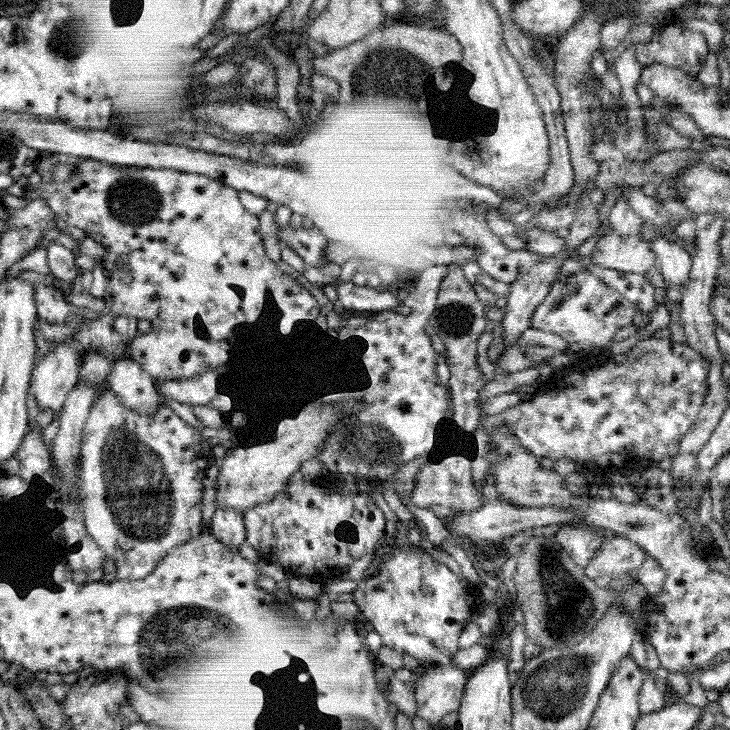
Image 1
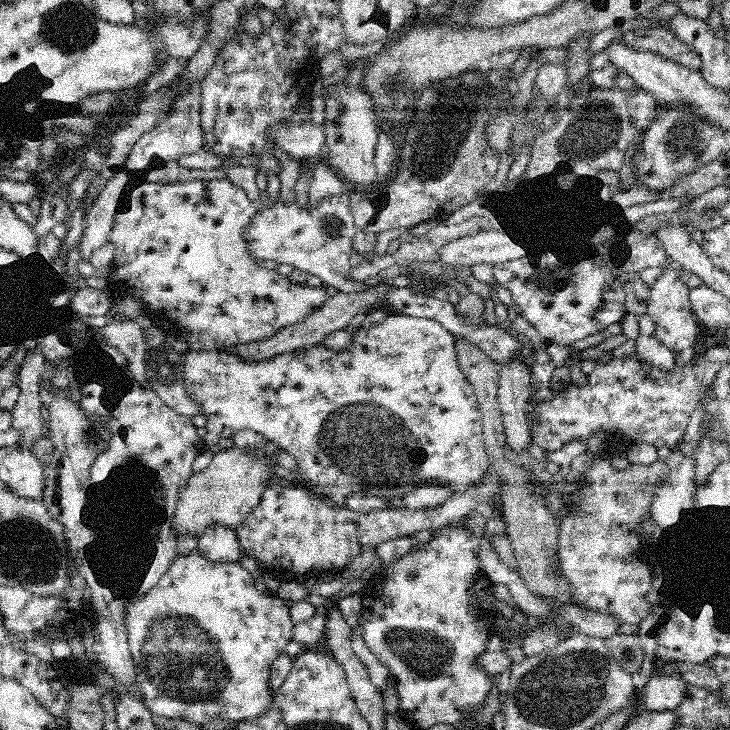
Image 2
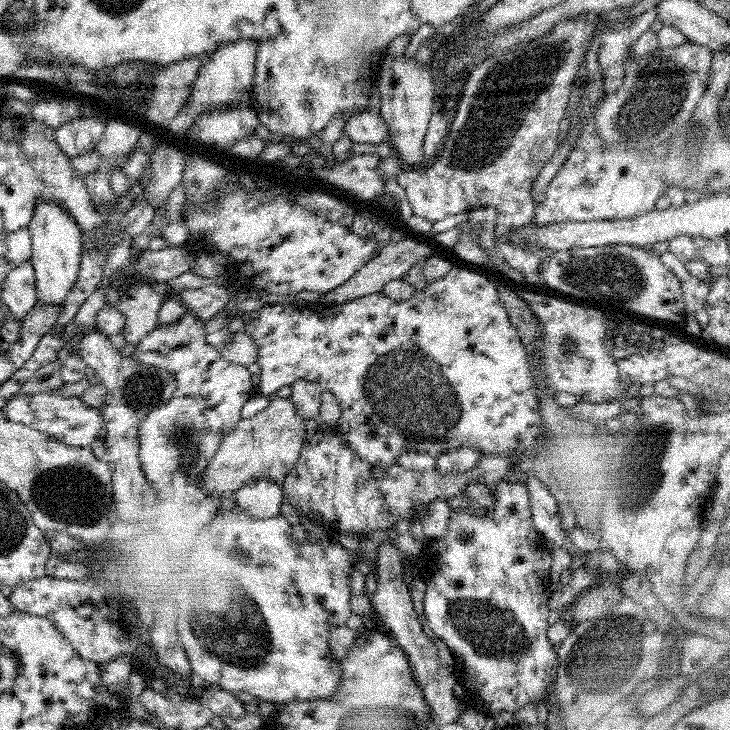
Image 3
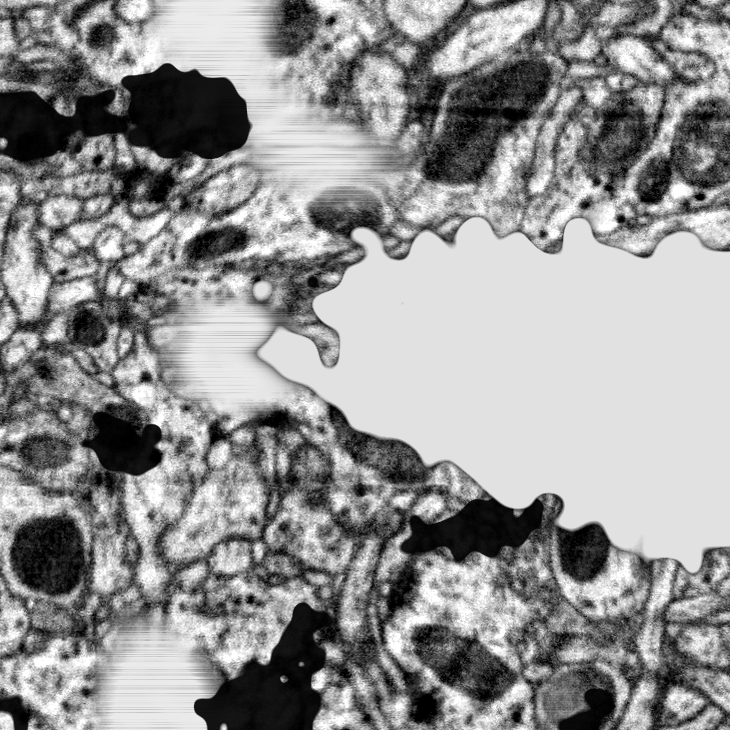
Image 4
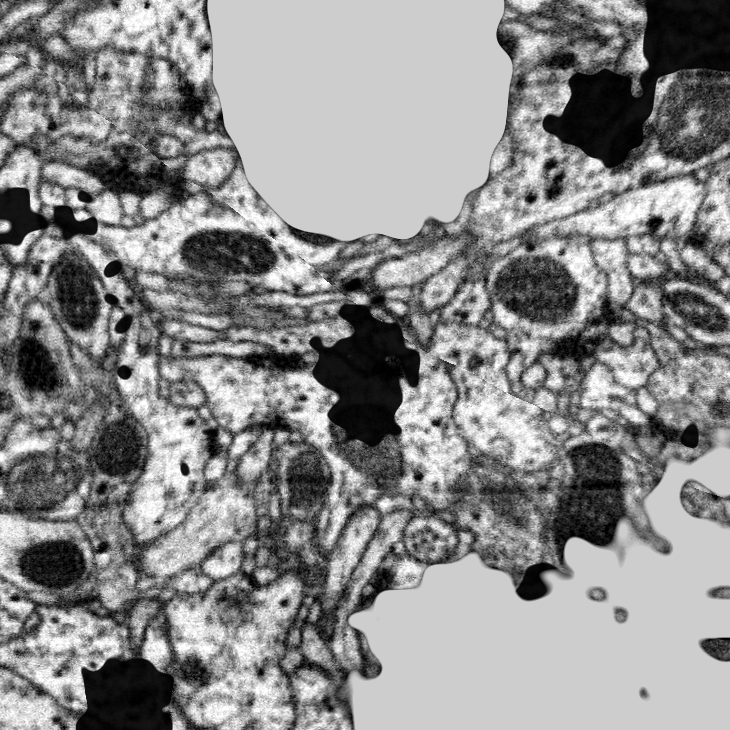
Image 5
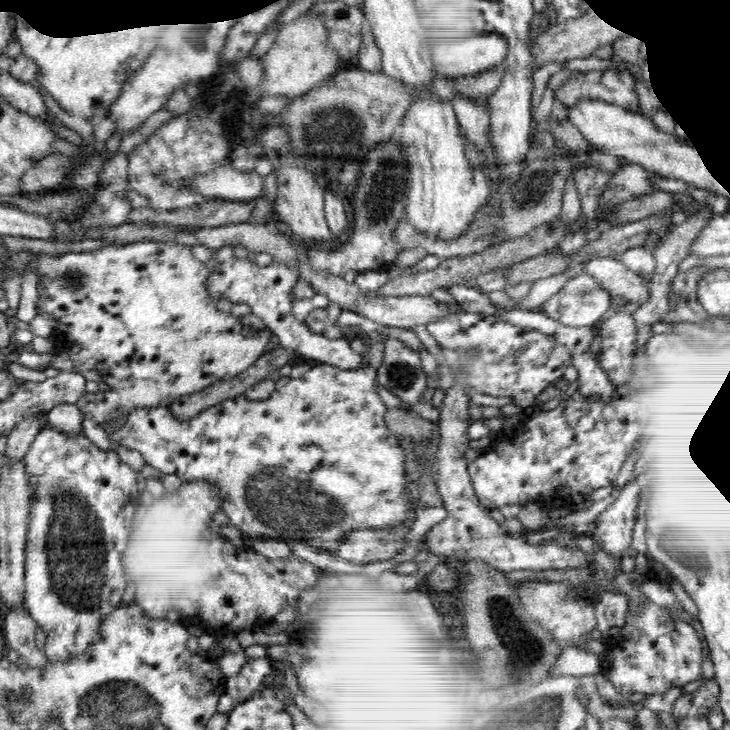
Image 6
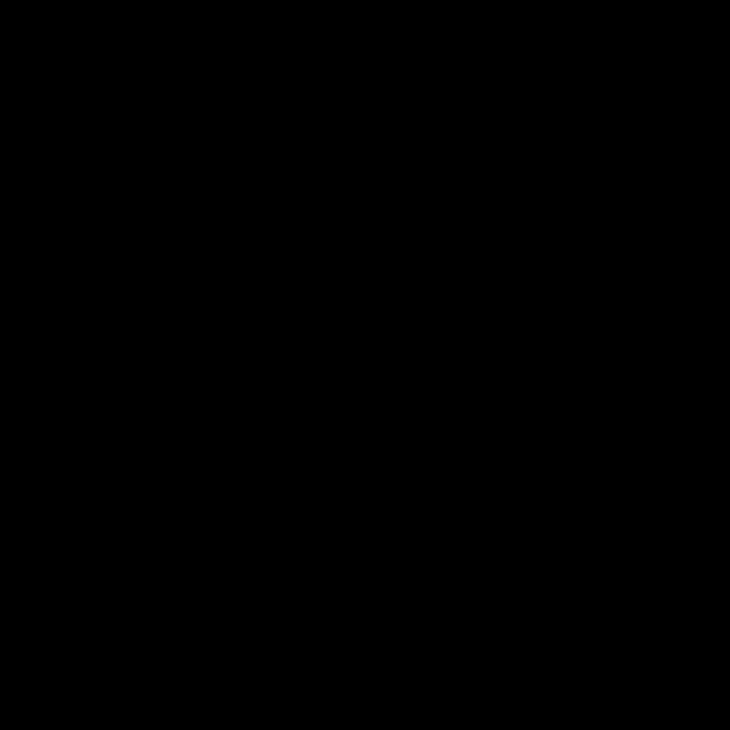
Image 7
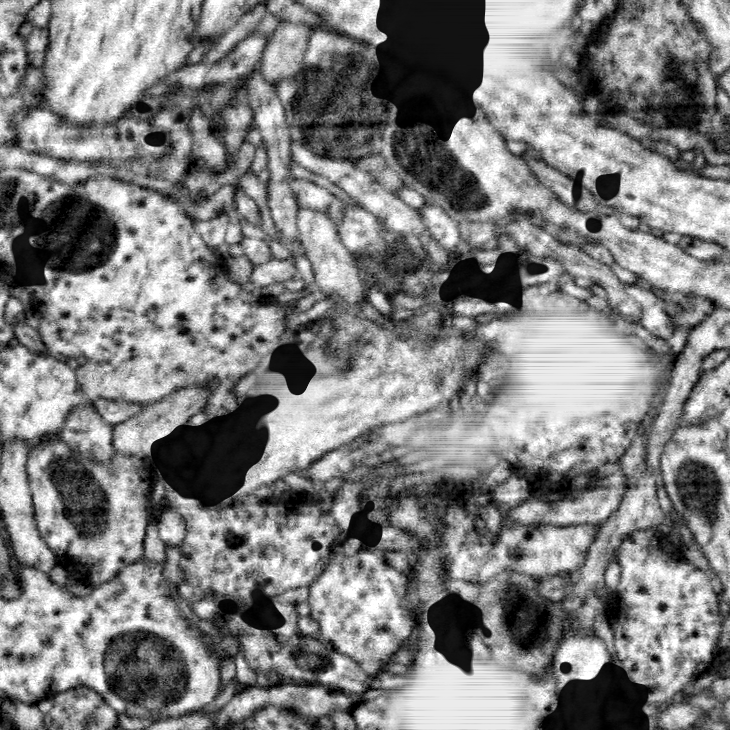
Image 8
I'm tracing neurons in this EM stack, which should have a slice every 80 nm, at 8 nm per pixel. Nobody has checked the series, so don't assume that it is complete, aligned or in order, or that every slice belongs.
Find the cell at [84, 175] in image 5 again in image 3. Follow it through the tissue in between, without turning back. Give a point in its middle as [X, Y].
[82, 136]

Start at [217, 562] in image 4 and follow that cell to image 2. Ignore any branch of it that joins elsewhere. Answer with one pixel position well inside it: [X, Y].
[220, 544]

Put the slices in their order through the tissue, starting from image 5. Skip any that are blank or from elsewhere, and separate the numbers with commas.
5, 4, 3, 2, 6, 1, 8

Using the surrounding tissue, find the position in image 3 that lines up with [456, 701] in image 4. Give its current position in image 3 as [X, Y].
[491, 674]

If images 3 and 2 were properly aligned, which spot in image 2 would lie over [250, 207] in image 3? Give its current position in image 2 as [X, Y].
[171, 258]

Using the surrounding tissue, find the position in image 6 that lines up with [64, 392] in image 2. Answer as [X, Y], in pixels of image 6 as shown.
[13, 437]

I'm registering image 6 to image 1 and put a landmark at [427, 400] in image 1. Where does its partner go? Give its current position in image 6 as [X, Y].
[366, 460]

